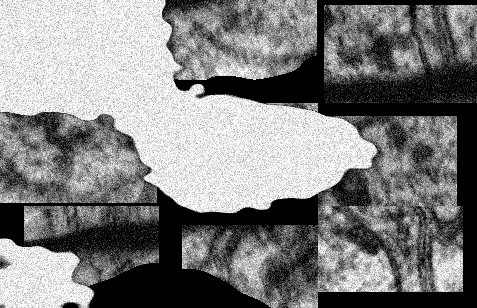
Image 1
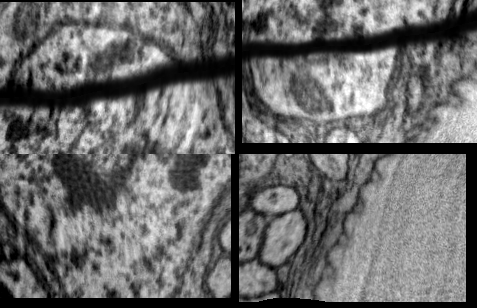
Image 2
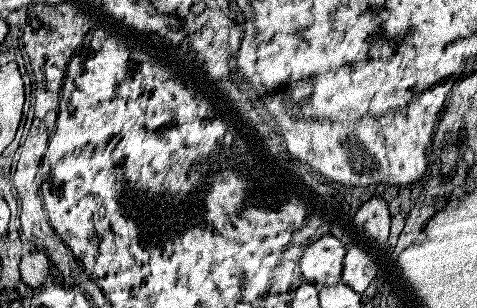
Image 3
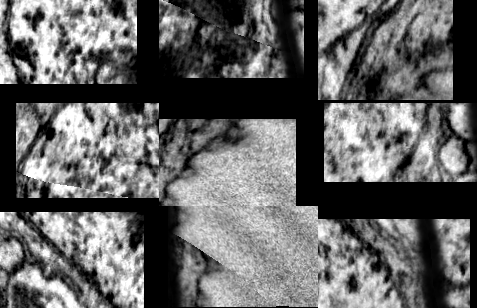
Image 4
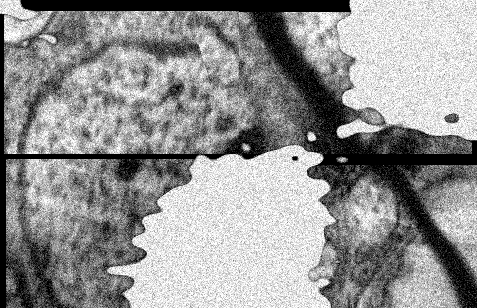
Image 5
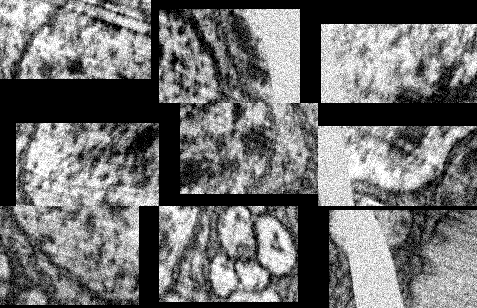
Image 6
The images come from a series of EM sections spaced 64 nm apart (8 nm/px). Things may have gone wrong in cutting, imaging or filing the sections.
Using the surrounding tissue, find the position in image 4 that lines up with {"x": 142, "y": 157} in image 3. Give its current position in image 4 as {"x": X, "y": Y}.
{"x": 116, "y": 25}

